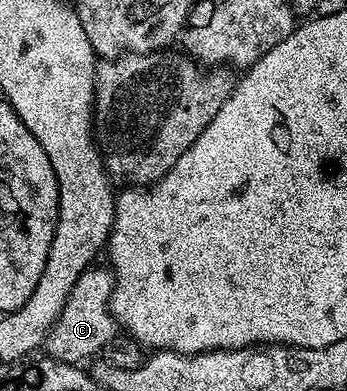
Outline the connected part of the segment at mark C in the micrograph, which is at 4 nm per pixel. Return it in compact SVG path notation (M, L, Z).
M91 267L80 275L74 284L66 306L52 326L48 337L49 356L55 361L65 361L68 365L78 365L81 360L95 358L106 349L116 336L116 318L112 312L112 290L116 284L111 272L106 268Z

